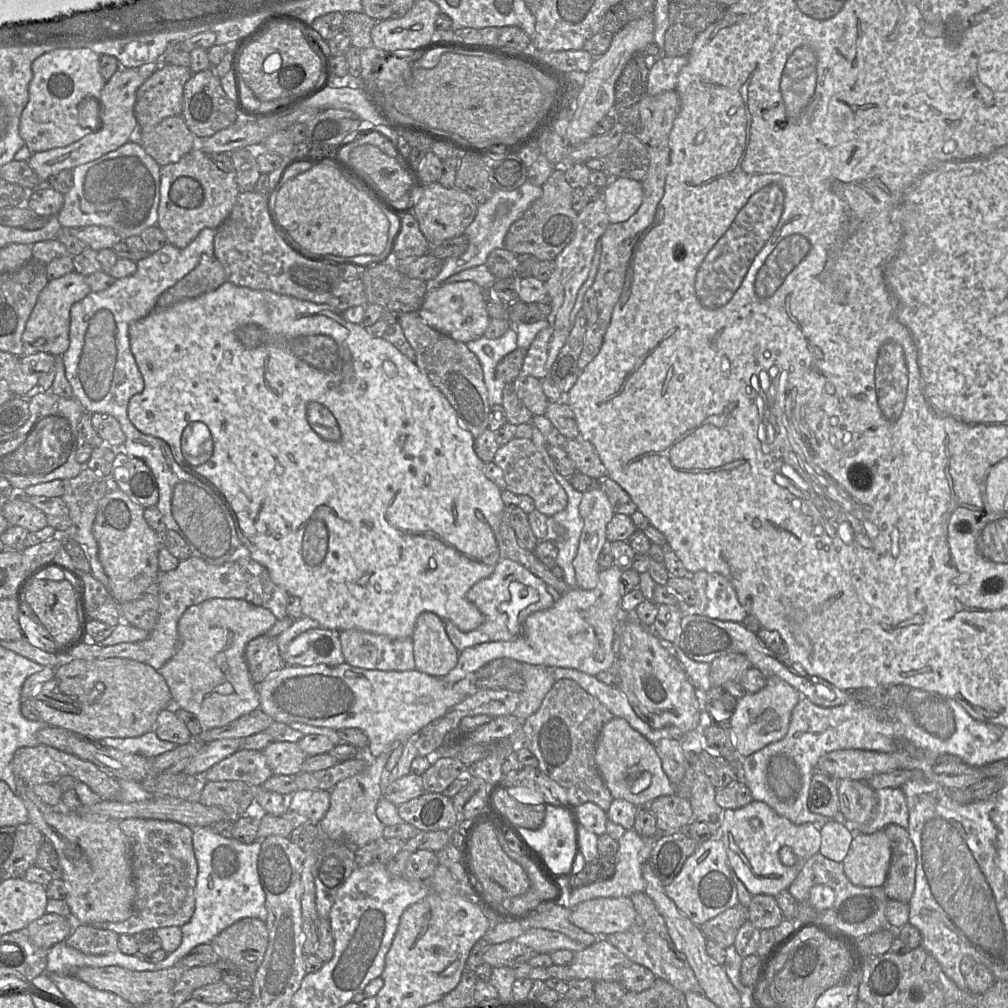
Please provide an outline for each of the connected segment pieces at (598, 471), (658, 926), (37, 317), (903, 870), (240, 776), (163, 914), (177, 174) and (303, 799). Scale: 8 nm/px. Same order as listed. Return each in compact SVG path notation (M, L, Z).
M580 435L567 440L564 445L568 457L573 461L576 472L583 473L595 480L607 477L607 469L602 463L595 447Z
M636 892L636 893L633 893L630 897L630 900L632 901L633 903L633 906L634 906L634 909L635 909L635 920L633 922L633 924L631 925L631 927L625 931L625 932L617 932L617 933L613 933L613 934L609 934L605 937L599 937L599 938L606 938L606 940L612 944L613 946L615 946L616 948L618 948L623 954L625 954L628 959L631 961L631 962L634 962L634 963L638 963L642 966L645 966L646 968L648 968L649 970L651 970L655 976L657 978L661 978L665 981L667 981L668 983L670 983L674 988L676 988L677 990L685 993L685 992L696 992L696 993L703 993L703 990L701 988L701 986L699 985L695 975L694 975L694 972L693 970L691 969L688 961L687 961L687 958L686 956L677 950L677 948L675 947L669 933L668 933L668 929L666 927L666 924L665 924L665 921L664 921L664 918L660 915L660 913L657 911L655 905L654 905L654 902L651 900L651 898L645 893L645 892Z
M70 272L60 278L48 281L40 292L36 305L27 320L22 335L23 356L37 352L49 353L53 356L62 356L69 347L70 309L77 301L82 300L91 292L86 278Z
M889 824L883 831L891 846L891 860L886 880L882 886L889 900L908 903L915 889L917 855L906 829Z
M238 749L235 753L208 769L203 774L202 779L205 781L242 781L251 787L258 787L262 786L272 775L262 751Z
M125 819L120 821L120 828L131 844L132 873L136 886L133 913L123 922L90 925L118 935L135 935L148 929L181 927L188 923L195 910L198 873L192 829L178 822L155 819Z
M193 148L178 162L160 168L160 201L157 225L167 243L187 247L202 229L216 230L229 216L240 193L230 153L214 153Z
M296 790L288 798L288 808L308 818L309 823L318 825L330 806L327 790Z

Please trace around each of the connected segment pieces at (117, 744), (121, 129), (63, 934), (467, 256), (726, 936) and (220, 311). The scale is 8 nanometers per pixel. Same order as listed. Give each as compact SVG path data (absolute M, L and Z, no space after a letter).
M153 730L138 737L104 738L98 742L102 746L148 758L155 758L177 746L175 743L159 739Z
M119 68L113 76L106 81L101 91L99 102L99 119L101 127L80 140L60 148L33 153L28 160L29 166L38 176L41 184L46 184L49 177L65 169L73 170L75 167L94 161L101 156L114 151L135 139L138 132L138 123L134 115L136 92L145 82L137 69Z
M45 913L31 922L26 928L26 934L35 946L48 950L53 945L65 941L74 930L74 919L54 913Z
M528 180L513 191L495 190L489 200L478 205L478 212L474 220L464 232L469 241L468 249L460 256L446 259L439 274L434 279L426 281L429 283L429 288L442 283L472 281L484 290L491 290L497 279L485 265L489 254L495 249L504 247L505 237L510 226L542 194L542 187L535 186Z
M738 903L703 923L700 929L707 940L726 948L734 944L738 930L747 920L748 908Z
M228 281L216 290L199 297L179 302L166 309L155 308L146 317L132 322L129 325L128 335L131 351L145 385L141 393L133 395L129 400L127 411L129 420L142 433L164 440L169 445L175 461L182 468L210 484L222 495L233 514L237 536L249 550L250 558L267 569L274 584L285 590L289 596L296 596L300 599L303 616L317 621L322 629L338 632L357 629L391 638L412 638L417 618L422 612L433 612L440 619L452 622L463 632L475 630L484 622L483 614L467 599L467 593L474 584L490 577L502 558L497 541L497 533L507 511L501 498L502 490L485 476L485 463L474 450L475 437L462 426L453 406L428 377L419 370L415 362L409 360L393 344L383 337L374 337L363 324L347 321L342 312L336 311L328 304L317 304L268 290L252 290Z

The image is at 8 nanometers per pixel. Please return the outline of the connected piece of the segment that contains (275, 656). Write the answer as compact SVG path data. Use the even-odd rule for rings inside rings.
M266 634L249 641L244 656L250 678L255 684L285 665L279 653L276 637Z

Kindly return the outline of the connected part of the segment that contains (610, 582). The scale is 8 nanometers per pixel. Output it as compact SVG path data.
M614 565L600 572L594 589L569 589L551 608L529 615L523 623L522 634L513 641L487 642L464 649L458 654L457 665L441 679L453 686L473 677L480 668L498 658L511 658L545 667L571 668L591 676L609 671L615 665L615 629L629 616L620 607L623 596L620 590L621 574L622 571Z

